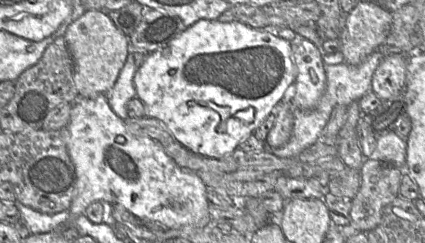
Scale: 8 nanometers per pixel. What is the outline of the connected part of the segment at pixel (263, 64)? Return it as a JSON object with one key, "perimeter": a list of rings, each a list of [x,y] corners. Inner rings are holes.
{"perimeter":[[[200,19],[187,27],[178,37],[173,39],[165,48],[149,53],[146,60],[137,68],[134,76],[136,96],[145,105],[145,116],[157,118],[168,127],[174,139],[194,154],[220,159],[236,150],[241,141],[255,133],[256,129],[282,101],[286,89],[294,84],[297,68],[294,63],[292,42],[282,38],[277,28],[253,28],[237,20],[220,22],[218,20]]]}

